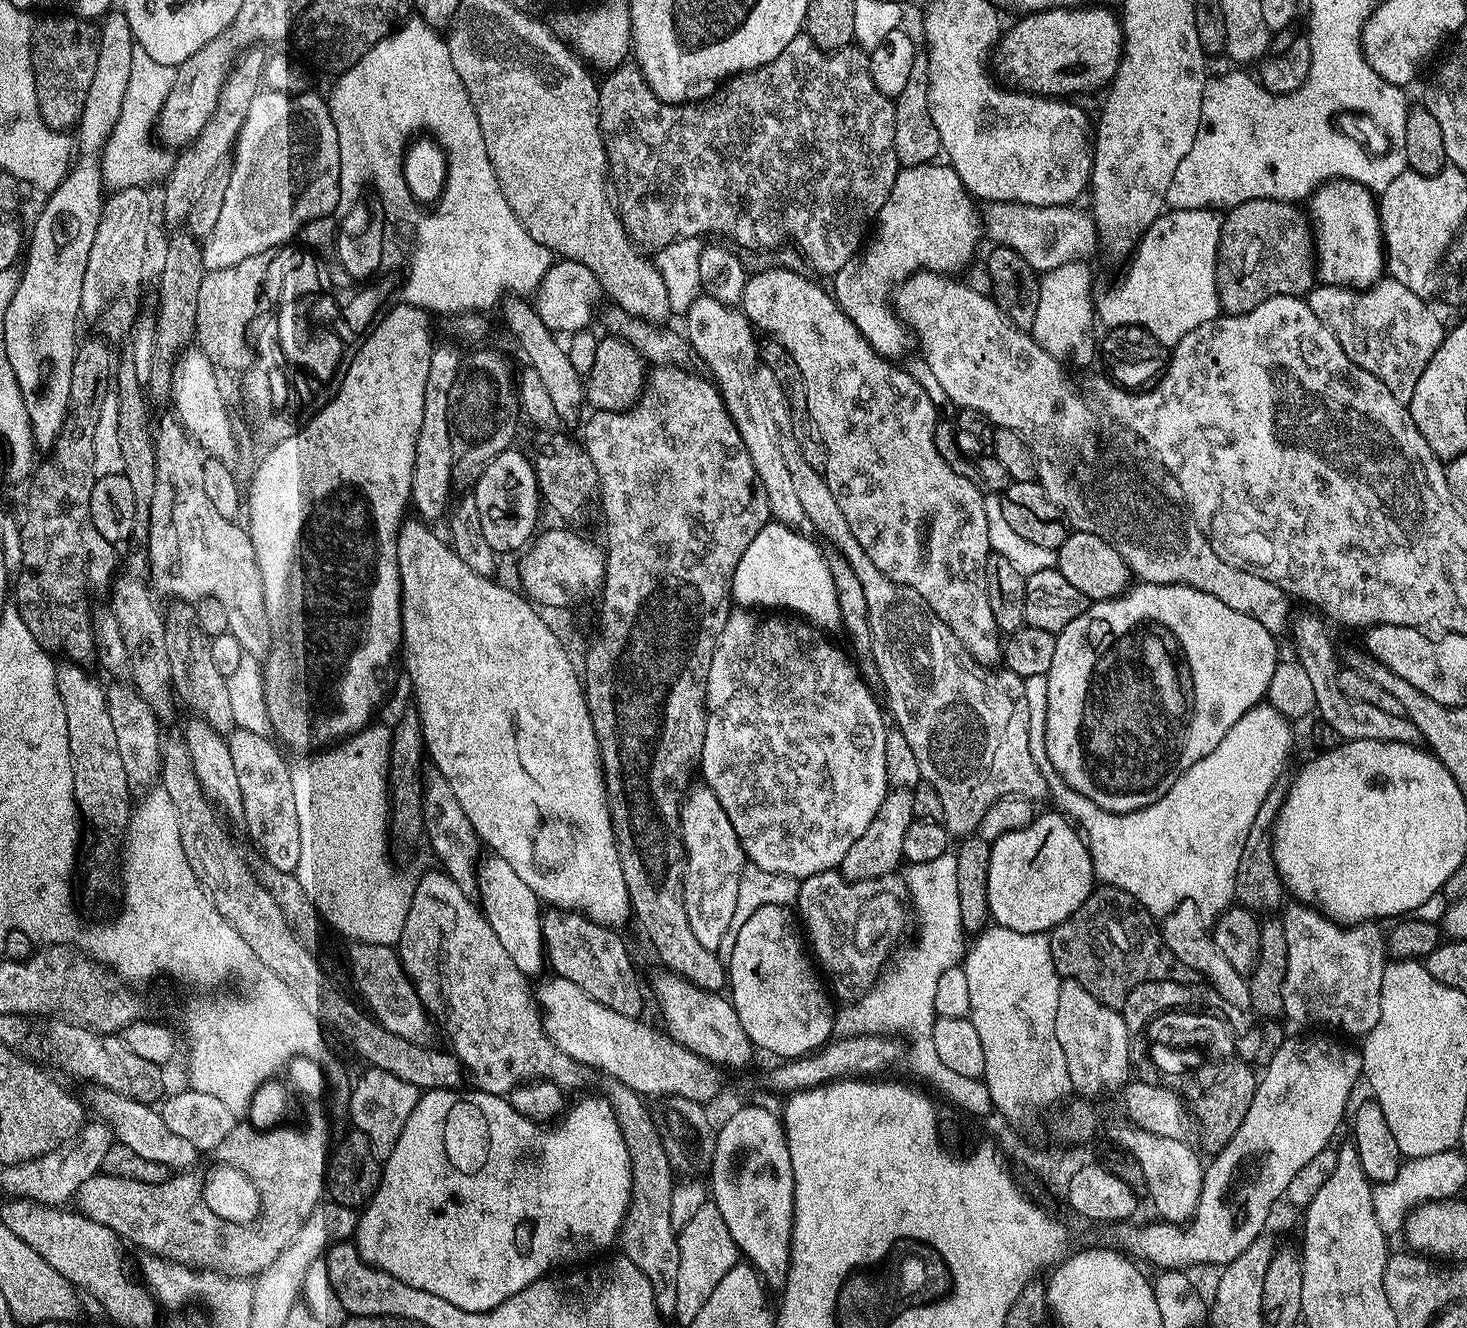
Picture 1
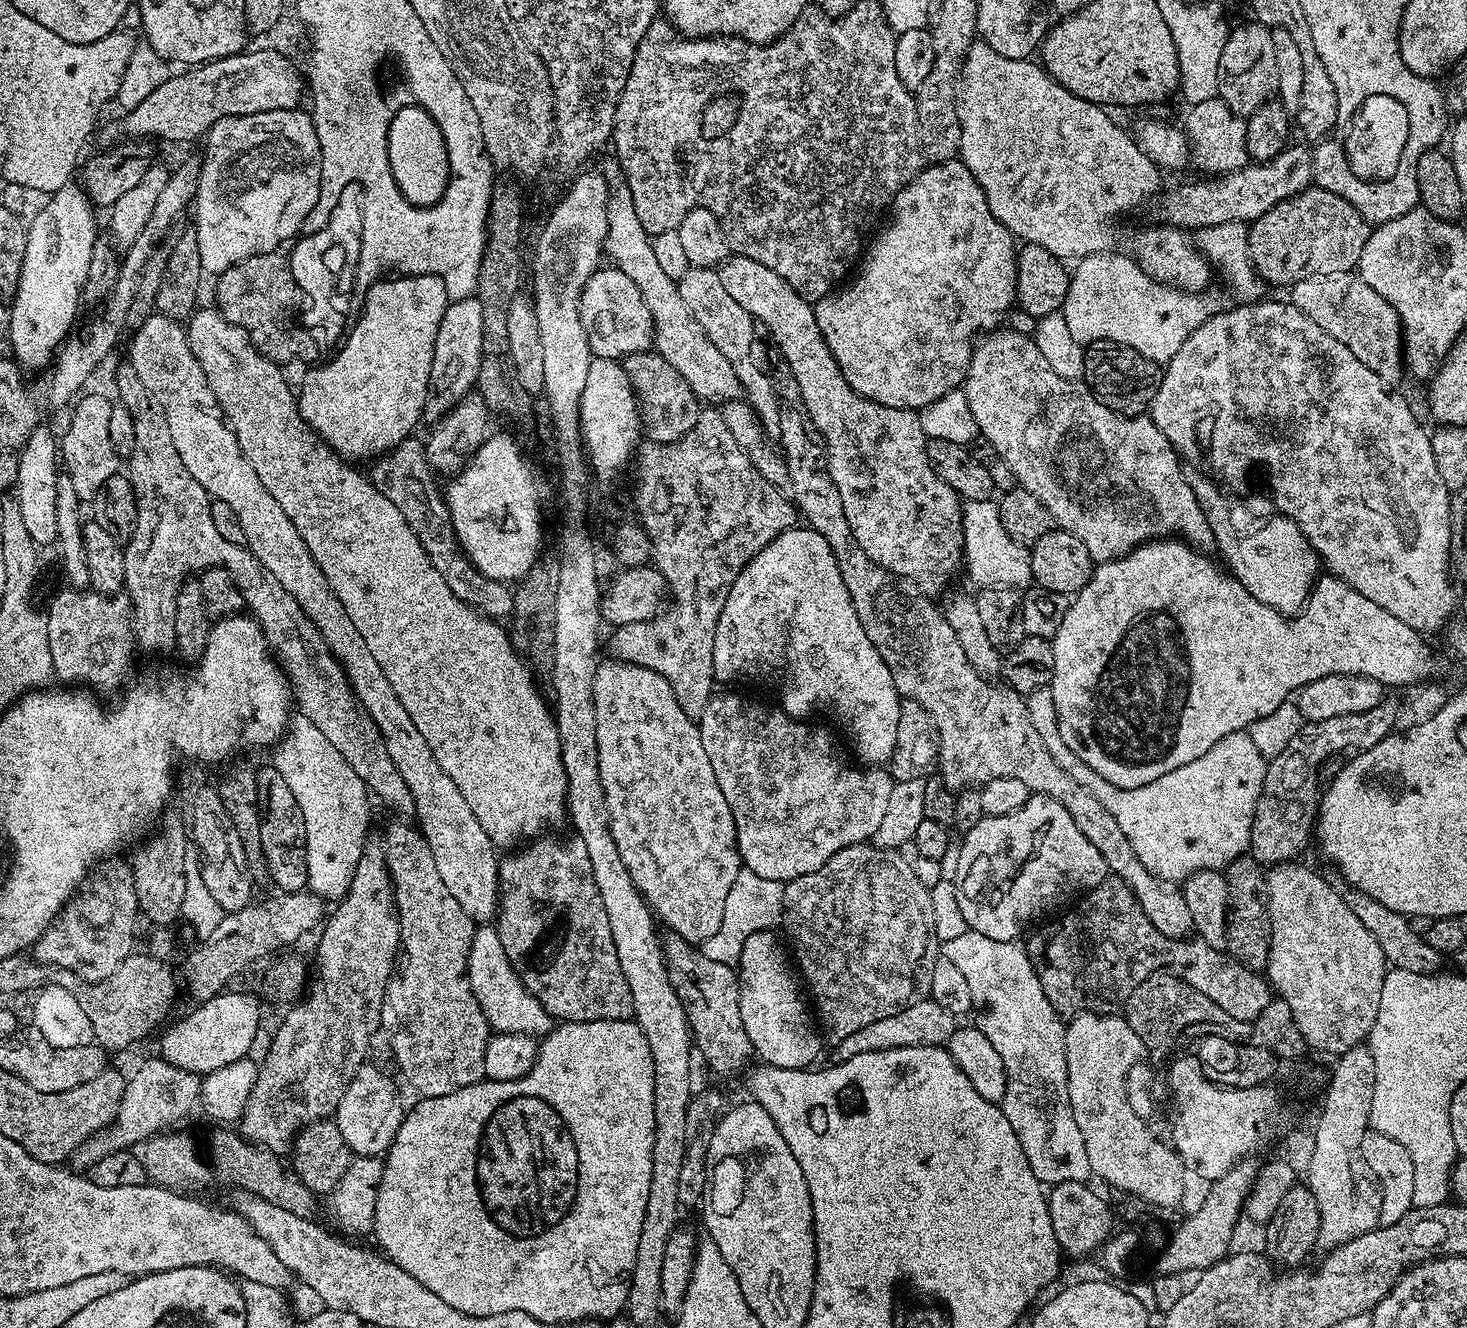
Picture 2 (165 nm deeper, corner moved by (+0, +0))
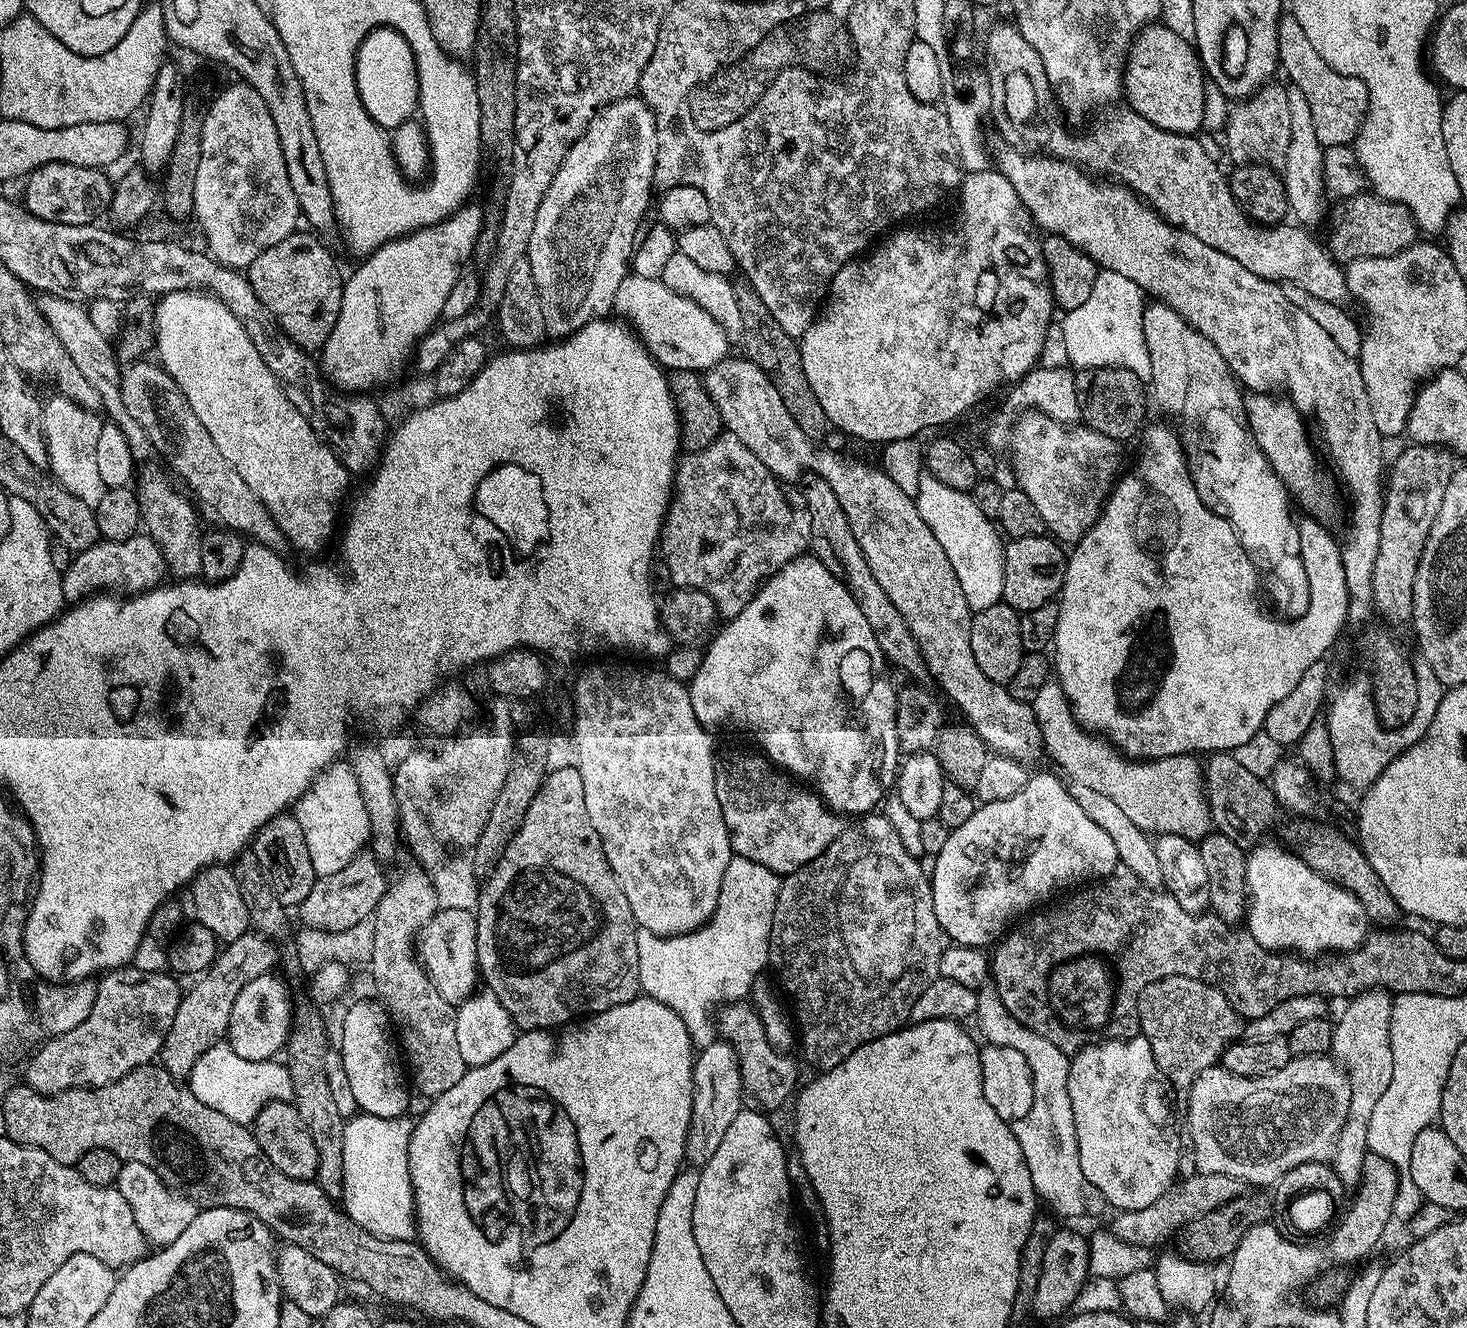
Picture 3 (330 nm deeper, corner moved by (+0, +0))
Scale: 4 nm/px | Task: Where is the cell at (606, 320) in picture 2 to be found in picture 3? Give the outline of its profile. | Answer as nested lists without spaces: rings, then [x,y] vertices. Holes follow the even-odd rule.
[[[635,274],[624,276],[622,286],[618,286],[615,311],[621,312],[619,315],[627,321],[632,331],[646,346],[648,353],[665,370],[694,371],[700,374],[714,367],[717,362],[729,355],[730,337],[722,330],[722,326],[718,322],[714,322],[714,318],[710,318],[710,314],[706,314],[706,310],[702,310],[702,306],[698,306],[698,302],[690,302],[690,298],[686,298],[682,294],[674,294],[674,290],[670,290],[670,286],[666,286],[660,279],[642,278]]]

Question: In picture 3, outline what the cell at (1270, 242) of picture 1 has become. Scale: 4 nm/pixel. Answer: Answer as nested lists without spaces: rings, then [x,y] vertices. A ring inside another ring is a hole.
[[[1361,194],[1358,196],[1351,196],[1349,200],[1339,201],[1335,205],[1336,213],[1332,216],[1332,229],[1328,232],[1328,240],[1326,239],[1326,247],[1329,252],[1332,253],[1332,257],[1341,262],[1351,262],[1354,260],[1365,260],[1367,256],[1370,258],[1382,258],[1383,256],[1396,256],[1402,250],[1406,250],[1410,247],[1411,244],[1417,243],[1418,240],[1418,229],[1416,227],[1416,219],[1414,218],[1414,214],[1408,209],[1406,206],[1402,206],[1401,204],[1391,204],[1389,200],[1383,200],[1380,196],[1375,194]]]

